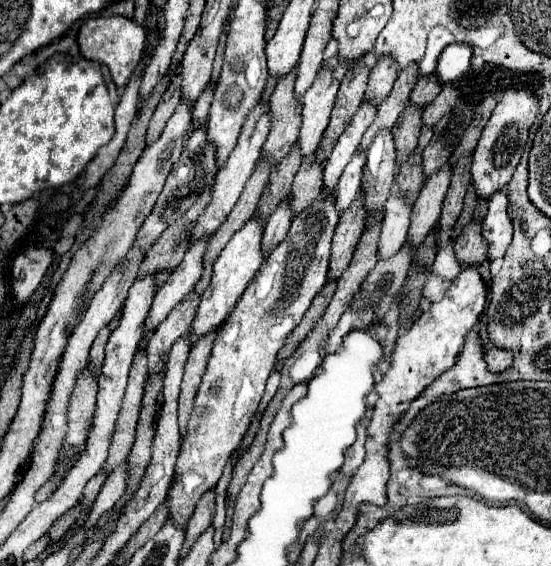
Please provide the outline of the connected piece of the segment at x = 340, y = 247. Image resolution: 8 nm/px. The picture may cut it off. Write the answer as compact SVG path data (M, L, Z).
M359 192L359 200L355 200L355 204L343 214L343 220L339 220L335 228L327 282L339 280L341 274L347 270L353 250L363 234L363 224L365 224L365 206L363 206L363 192Z

